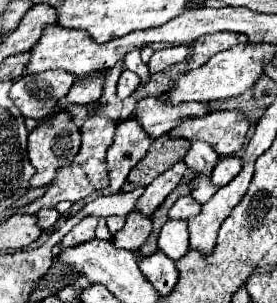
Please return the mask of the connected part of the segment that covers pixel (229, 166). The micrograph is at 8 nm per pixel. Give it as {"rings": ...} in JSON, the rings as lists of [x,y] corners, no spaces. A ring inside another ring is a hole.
{"rings":[[[225,157],[217,163],[217,167],[211,173],[211,181],[215,181],[215,185],[225,187],[241,169],[241,159],[239,157]]]}

